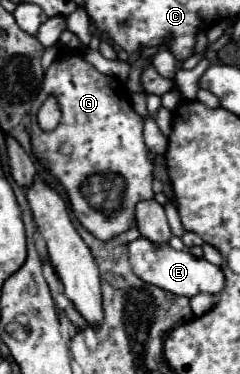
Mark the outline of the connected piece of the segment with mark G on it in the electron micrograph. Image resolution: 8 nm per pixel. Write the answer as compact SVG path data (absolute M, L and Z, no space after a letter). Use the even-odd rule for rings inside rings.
M75 53L57 57L45 71L43 87L31 109L31 145L35 157L43 161L67 189L71 207L81 225L101 241L109 241L131 229L131 223L135 225L135 205L143 199L153 199L153 165L143 141L143 119L135 113L125 89L113 77L101 75ZM47 95L57 97L63 113L57 129L49 133L37 125L35 117Z

